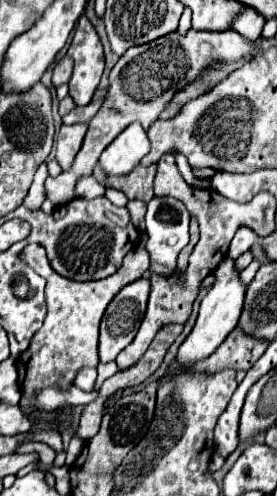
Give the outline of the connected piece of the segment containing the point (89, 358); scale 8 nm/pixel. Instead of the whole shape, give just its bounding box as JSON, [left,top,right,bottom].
[16,243,150,413]

